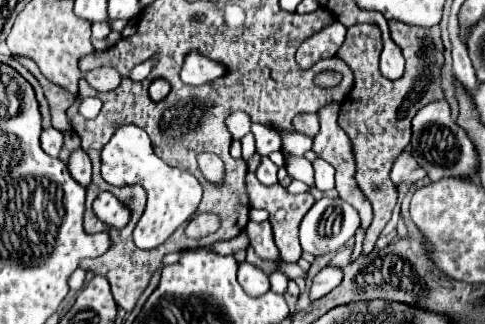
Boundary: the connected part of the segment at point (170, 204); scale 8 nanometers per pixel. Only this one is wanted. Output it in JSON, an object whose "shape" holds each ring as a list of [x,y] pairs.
{"shape":[[[133,124],[115,130],[111,140],[105,144],[101,152],[101,176],[105,182],[113,186],[139,184],[145,188],[147,208],[133,232],[133,240],[137,248],[155,248],[163,244],[177,227],[191,219],[202,199],[203,189],[199,180],[179,168],[171,168],[169,164],[165,164],[153,152],[149,136]]]}

